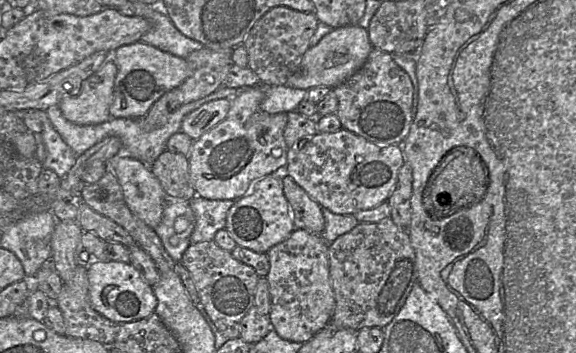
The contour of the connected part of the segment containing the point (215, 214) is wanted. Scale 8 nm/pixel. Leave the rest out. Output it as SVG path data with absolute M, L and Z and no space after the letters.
M195 196L190 201L195 215L195 228L190 243L214 240L217 231L226 227L227 215L234 202L235 200L209 200Z

